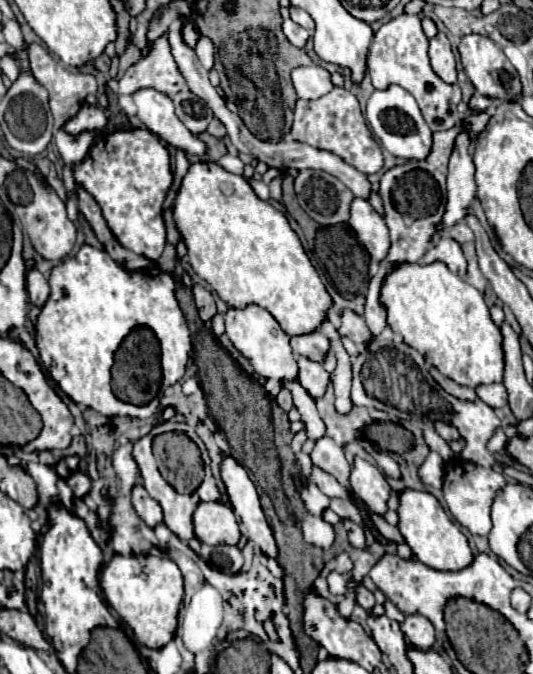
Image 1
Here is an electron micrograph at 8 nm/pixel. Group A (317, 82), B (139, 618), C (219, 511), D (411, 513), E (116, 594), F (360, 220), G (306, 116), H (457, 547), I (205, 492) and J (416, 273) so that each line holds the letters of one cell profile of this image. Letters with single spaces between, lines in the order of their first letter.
A
B E
C
D H
F
G
I
J

